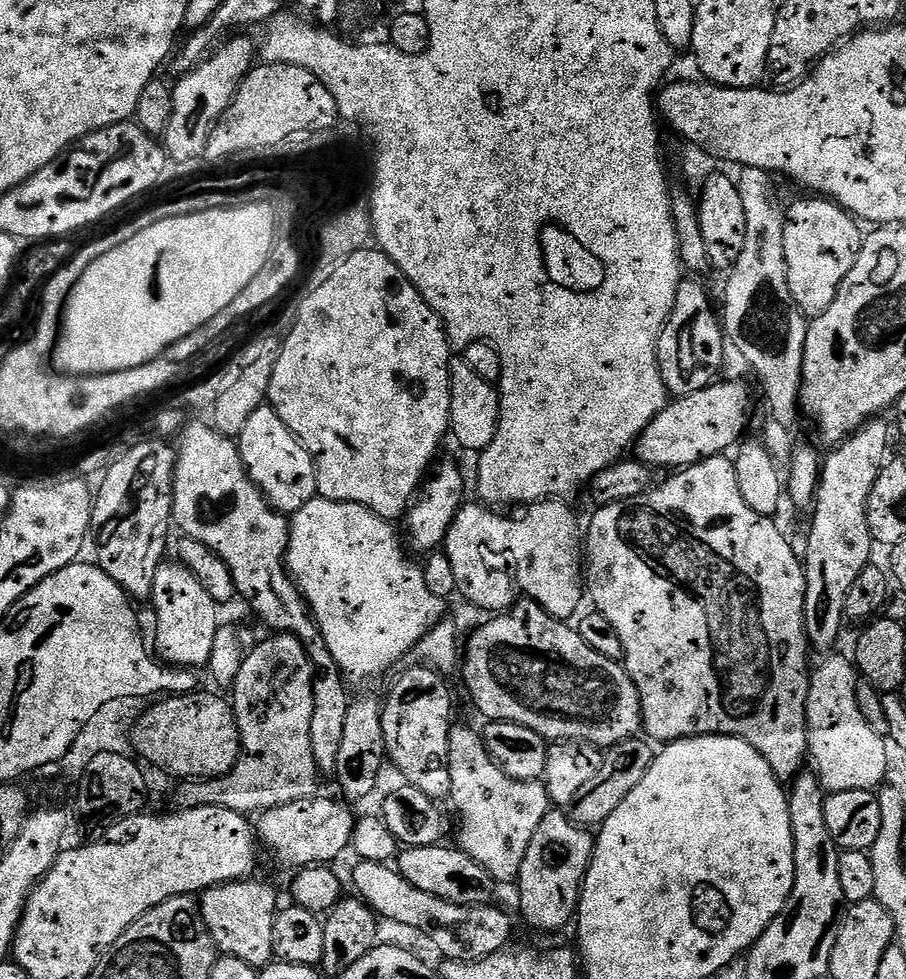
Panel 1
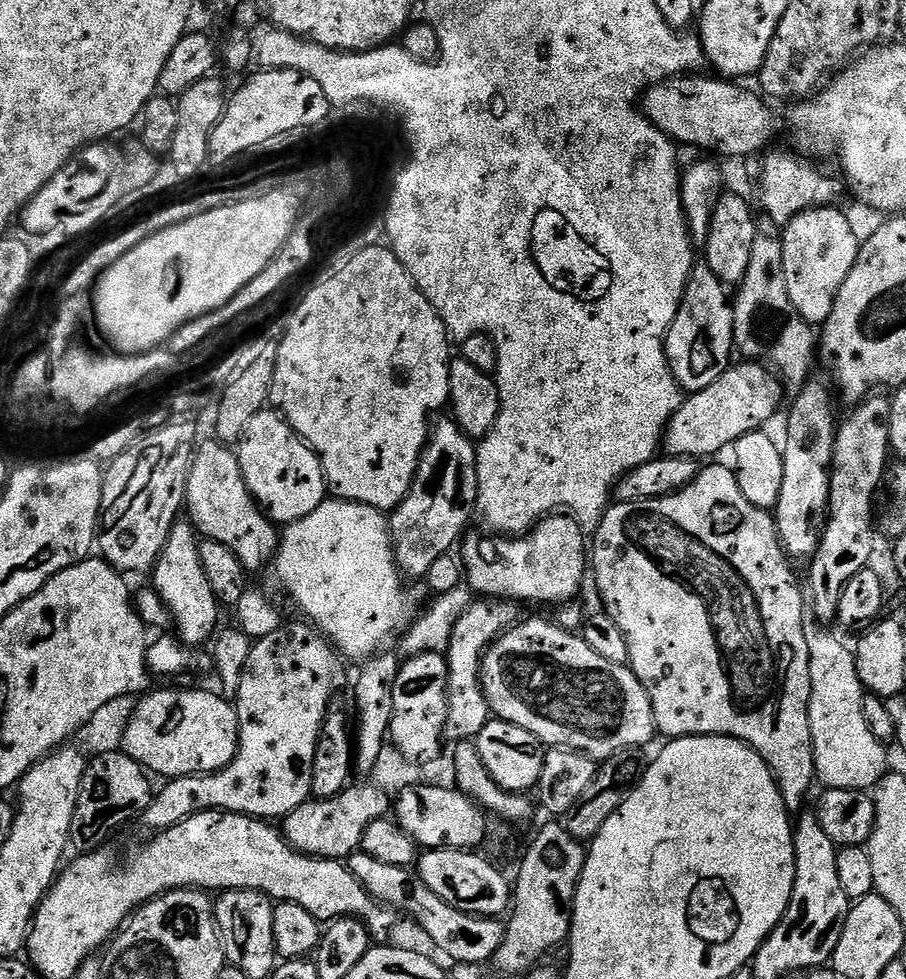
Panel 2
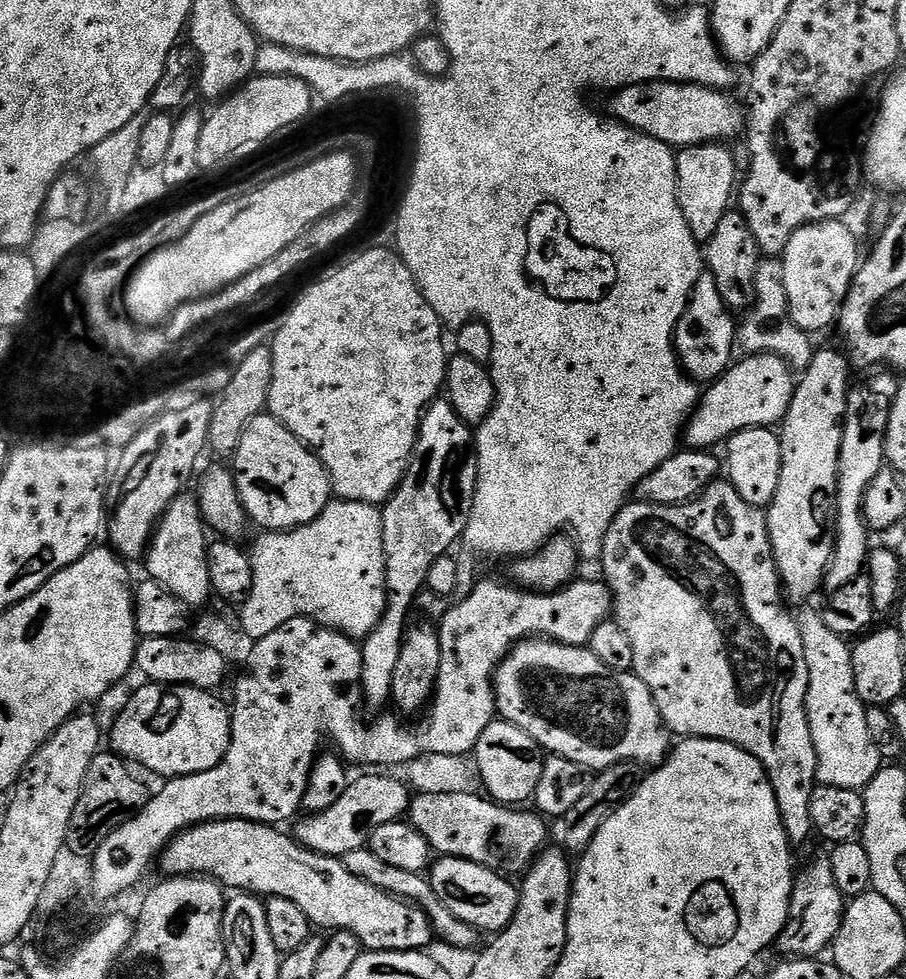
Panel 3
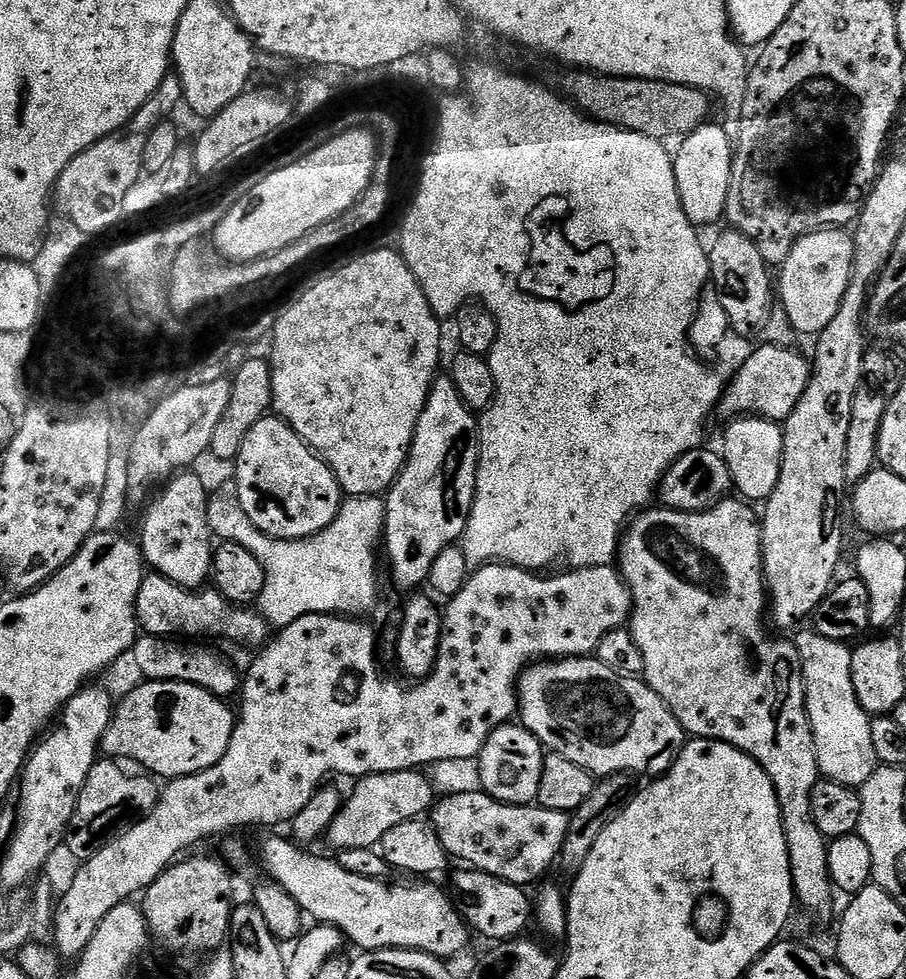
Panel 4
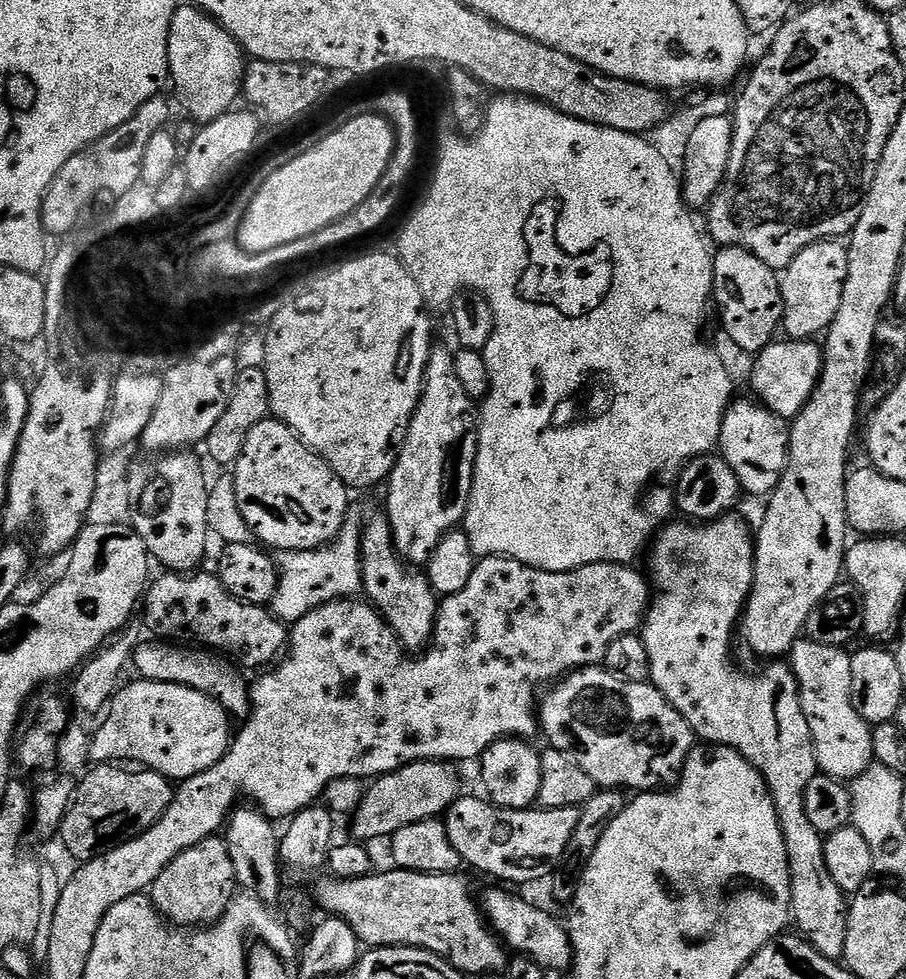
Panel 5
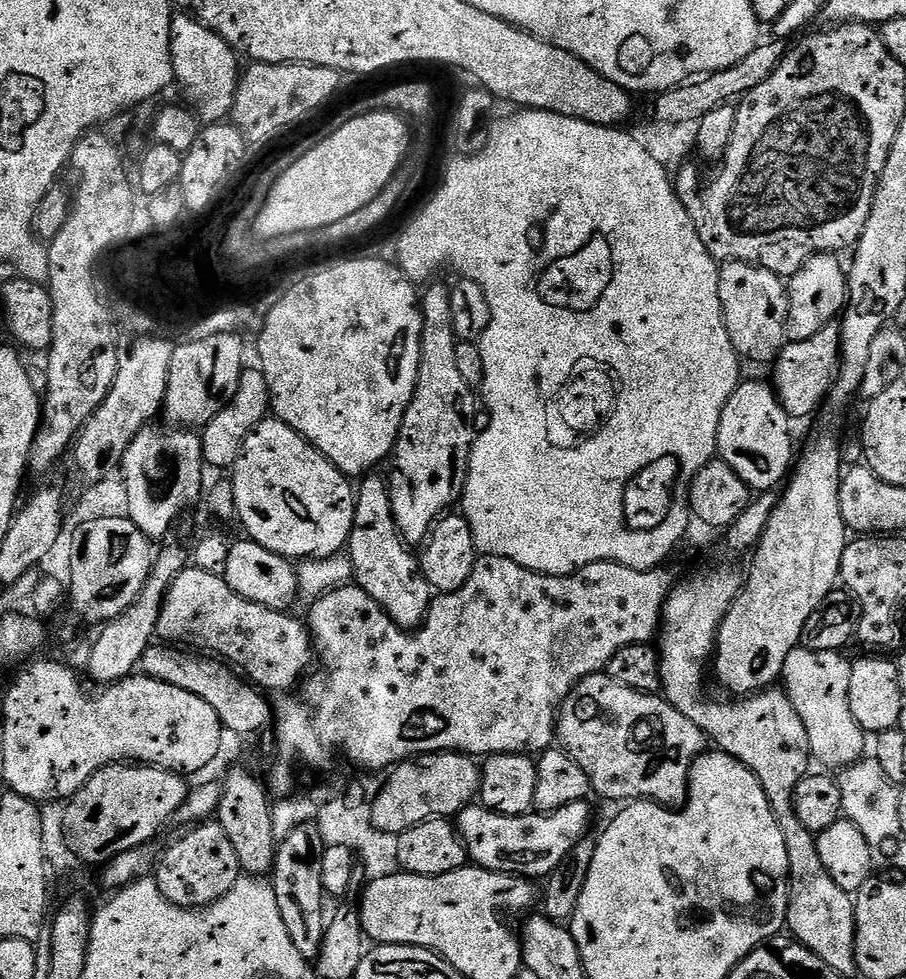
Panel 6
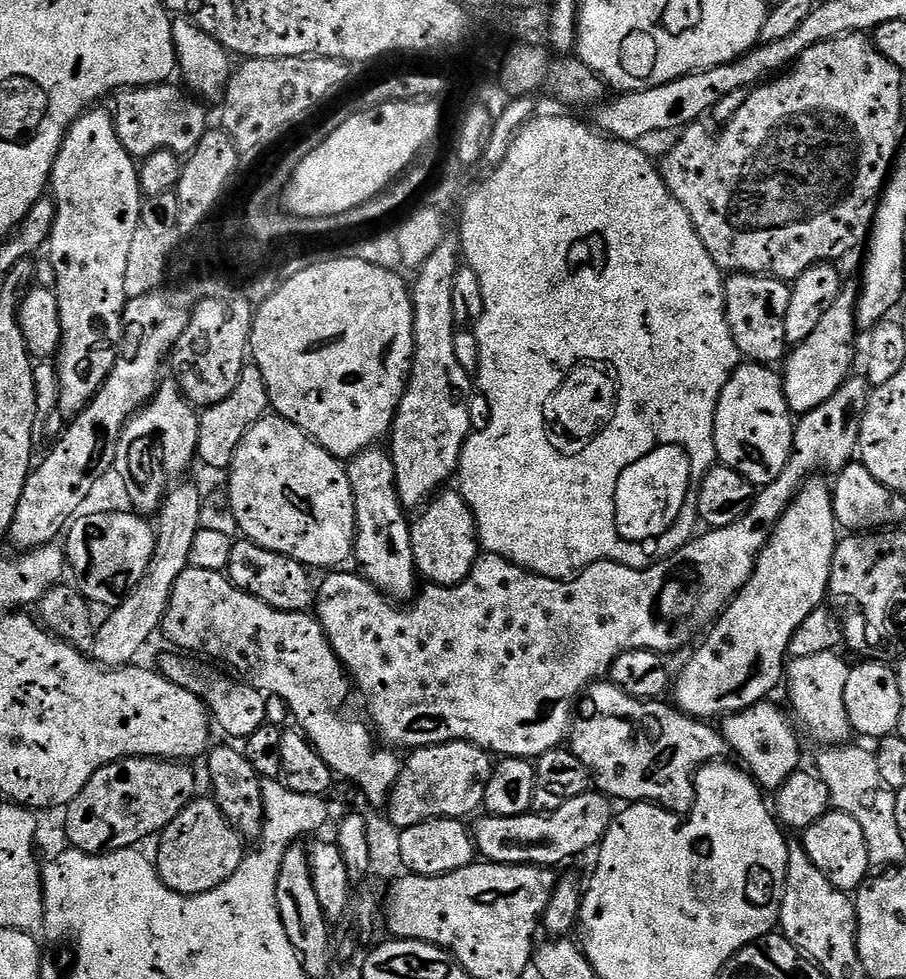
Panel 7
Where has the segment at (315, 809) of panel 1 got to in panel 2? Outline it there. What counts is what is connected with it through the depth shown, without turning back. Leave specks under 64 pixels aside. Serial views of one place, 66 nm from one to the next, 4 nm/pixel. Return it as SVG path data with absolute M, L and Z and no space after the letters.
M360 782L355 786L349 786L344 789L342 794L338 794L329 800L309 799L308 803L298 806L289 816L283 817L282 831L285 840L292 845L298 852L306 856L319 856L322 860L339 860L352 855L360 848L362 838L366 834L366 828L375 820L383 820L390 812L390 796L380 789L376 788L372 782Z

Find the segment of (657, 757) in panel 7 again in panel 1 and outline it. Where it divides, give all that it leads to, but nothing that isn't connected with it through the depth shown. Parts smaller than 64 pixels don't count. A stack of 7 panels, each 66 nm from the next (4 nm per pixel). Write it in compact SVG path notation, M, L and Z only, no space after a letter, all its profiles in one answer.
M520 602L505 611L503 614L493 615L472 636L472 641L462 652L462 674L464 672L464 684L468 687L468 696L476 703L476 708L485 716L488 722L503 722L505 724L521 724L530 730L534 730L545 740L581 740L587 744L594 744L601 750L613 748L618 742L631 740L641 731L642 721L640 718L640 699L634 682L628 677L628 671L623 663L602 658L598 650L586 646L586 642L580 637L579 631L571 623L558 620L551 616L544 608L533 602Z

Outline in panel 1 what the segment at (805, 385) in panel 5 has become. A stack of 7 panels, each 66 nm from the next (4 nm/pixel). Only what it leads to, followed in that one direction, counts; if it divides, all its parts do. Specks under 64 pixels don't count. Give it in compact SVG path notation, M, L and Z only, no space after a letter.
M713 382L702 390L668 403L662 414L658 414L658 418L654 418L654 422L650 422L636 439L635 459L649 464L653 470L683 470L706 458L723 456L729 451L727 448L735 449L748 424L748 396L742 384L720 383Z

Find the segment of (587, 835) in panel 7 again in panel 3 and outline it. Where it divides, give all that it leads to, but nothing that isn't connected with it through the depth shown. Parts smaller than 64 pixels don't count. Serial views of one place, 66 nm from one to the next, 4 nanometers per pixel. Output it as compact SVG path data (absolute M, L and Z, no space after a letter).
M475 791L454 794L416 794L410 800L410 823L426 838L433 853L466 858L501 874L523 874L544 851L548 840L545 817L535 811L497 804Z

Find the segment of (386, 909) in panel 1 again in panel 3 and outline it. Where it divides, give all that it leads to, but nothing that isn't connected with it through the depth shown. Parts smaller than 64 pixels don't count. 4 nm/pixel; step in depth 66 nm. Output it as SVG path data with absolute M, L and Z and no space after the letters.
M369 847L350 850L350 854L346 854L342 859L346 870L350 870L350 874L354 874L354 878L362 878L362 882L370 882L370 886L382 890L386 895L396 896L399 900L423 910L428 916L428 921L432 923L435 935L439 939L441 936L450 947L472 948L475 946L476 939L478 939L476 928L462 922L462 918L458 918L454 914L450 914L450 910L446 910L446 906L440 901L438 894L434 894L431 879L427 875L390 866L388 863L382 862L382 858L378 858L378 854L374 854Z

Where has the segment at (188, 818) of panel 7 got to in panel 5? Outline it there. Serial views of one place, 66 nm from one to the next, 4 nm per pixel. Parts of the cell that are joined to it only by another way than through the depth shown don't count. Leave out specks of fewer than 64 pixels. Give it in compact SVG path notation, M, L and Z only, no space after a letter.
M219 835L190 846L158 878L150 889L150 899L165 920L177 926L207 926L216 923L231 906L237 895L238 885L234 862L230 860L227 839Z

